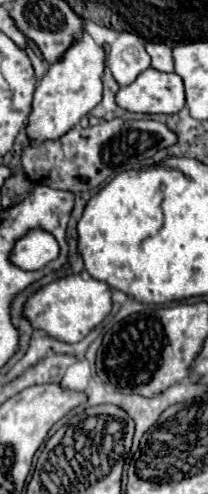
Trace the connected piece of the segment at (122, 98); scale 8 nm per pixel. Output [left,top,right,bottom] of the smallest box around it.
[116,69,184,113]

